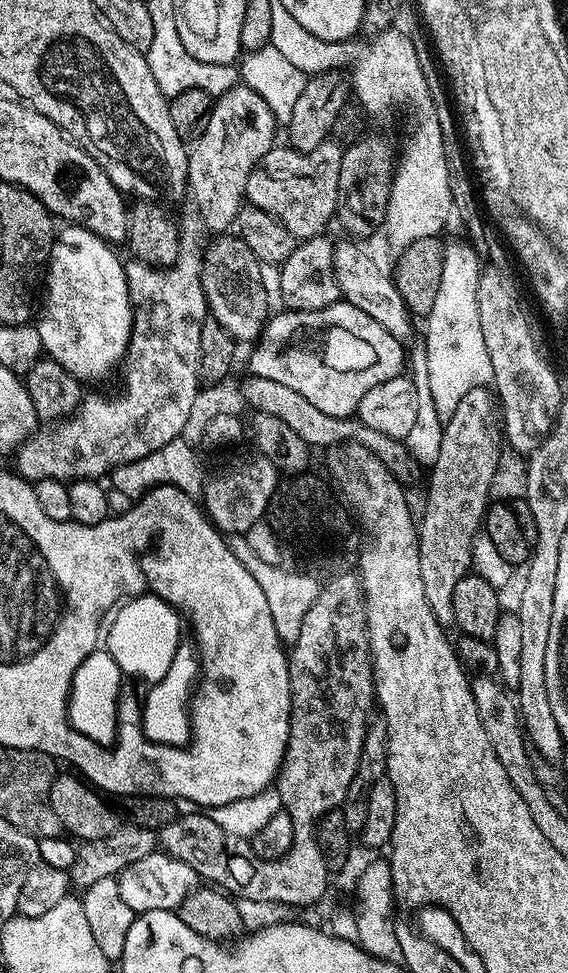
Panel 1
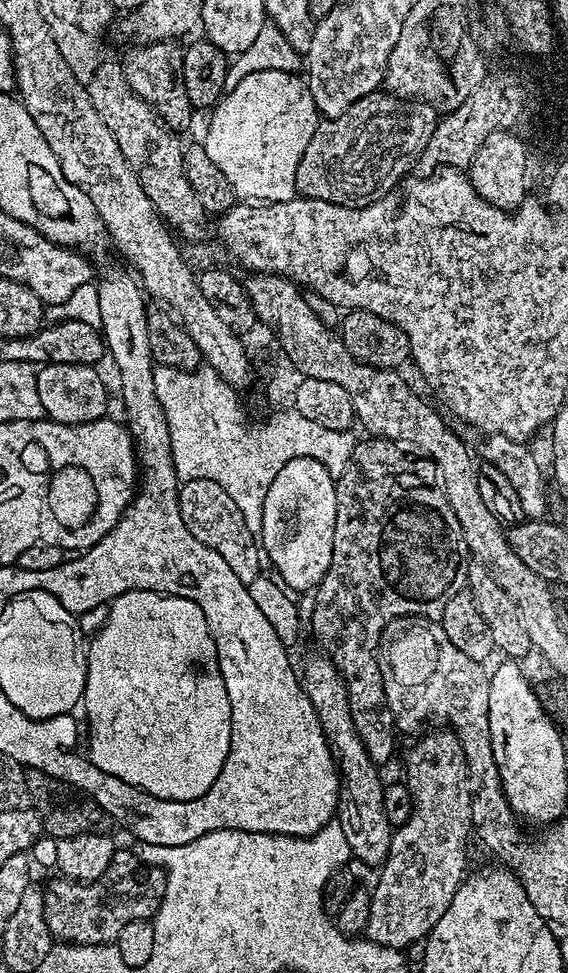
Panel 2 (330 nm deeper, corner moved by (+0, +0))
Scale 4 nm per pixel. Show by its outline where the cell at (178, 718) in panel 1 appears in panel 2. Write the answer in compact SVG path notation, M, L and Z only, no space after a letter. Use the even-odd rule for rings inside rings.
M126 591L116 596L109 603L108 616L101 629L92 637L87 645L88 673L85 676L85 690L82 701L82 708L88 711L88 748L86 747L86 752L92 764L98 766L98 770L102 770L106 774L114 774L114 778L122 778L122 782L130 782L130 786L140 789L141 792L149 792L163 800L193 800L194 798L202 798L202 794L206 794L206 790L210 790L210 786L214 786L214 782L226 762L226 754L230 750L230 698L226 694L226 682L222 678L220 667L218 666L218 654L214 646L214 634L210 621L202 614L202 608L197 603L194 603L193 600L182 598L181 596L166 595L156 591Z

